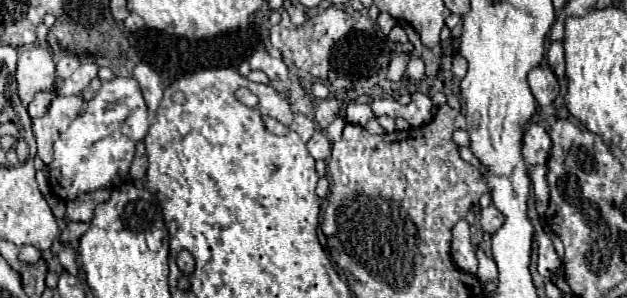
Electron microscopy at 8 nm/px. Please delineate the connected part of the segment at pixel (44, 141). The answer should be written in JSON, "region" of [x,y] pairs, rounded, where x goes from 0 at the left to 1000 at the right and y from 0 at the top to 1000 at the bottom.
{"region":[[[128,319],[121,326],[86,326],[80,346],[80,366],[70,393],[51,406],[51,433],[61,473],[61,527],[77,554],[83,547],[83,487],[96,446],[96,433],[105,433],[115,399],[128,379],[134,352],[134,332]]]}

